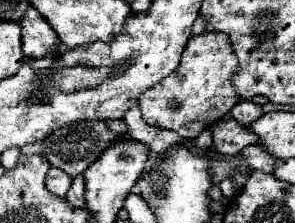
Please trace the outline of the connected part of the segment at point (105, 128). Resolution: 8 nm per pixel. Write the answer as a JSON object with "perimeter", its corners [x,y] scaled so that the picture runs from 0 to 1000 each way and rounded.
{"perimeter":[[[383,534],[383,543],[268,543],[261,561],[220,561],[220,578],[193,578],[180,596],[166,596],[166,614],[146,623],[153,677],[139,686],[146,713],[159,713],[180,749],[214,758],[234,794],[261,794],[281,785],[281,767],[329,722],[329,704],[349,686],[356,650],[369,650],[369,632],[397,632],[397,614],[410,623],[437,623],[437,587],[417,534]]]}

